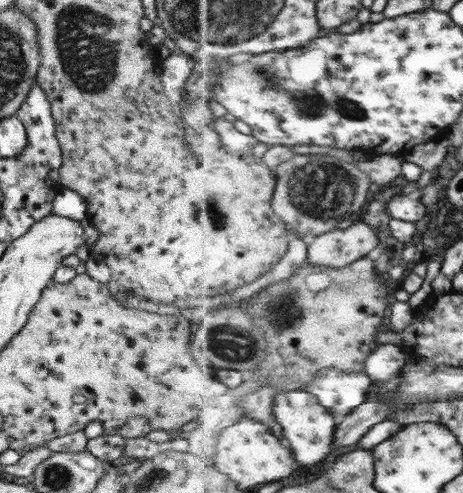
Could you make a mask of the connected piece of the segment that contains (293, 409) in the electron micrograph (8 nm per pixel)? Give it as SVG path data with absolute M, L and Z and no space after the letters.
M291 390L273 394L272 410L274 420L281 426L283 437L288 440L291 448L297 452L297 460L305 466L323 464L336 446L336 430L340 419L328 411L320 403L318 396L306 390Z

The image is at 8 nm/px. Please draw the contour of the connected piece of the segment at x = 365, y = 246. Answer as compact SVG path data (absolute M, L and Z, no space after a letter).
M359 221L349 228L334 228L317 235L308 245L311 264L343 268L367 256L379 243L377 230L368 222Z

